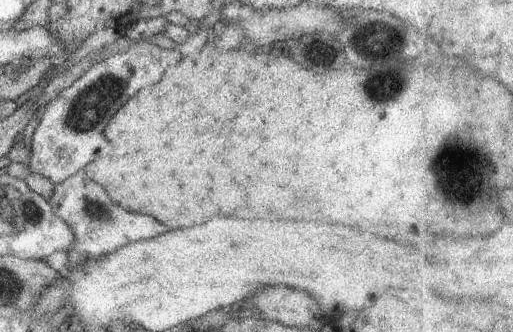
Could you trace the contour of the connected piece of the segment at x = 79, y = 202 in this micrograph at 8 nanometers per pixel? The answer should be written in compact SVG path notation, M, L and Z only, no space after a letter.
M83 170L78 171L66 181L55 184L49 204L54 213L63 219L74 233L74 243L69 252L75 259L94 259L96 261L128 243L152 239L152 237L158 237L170 231L166 225L162 225L154 217L132 213L116 205L100 185L88 179L88 175Z

